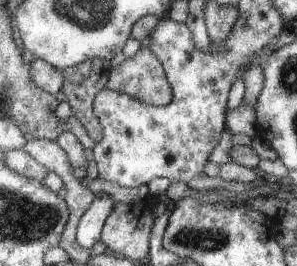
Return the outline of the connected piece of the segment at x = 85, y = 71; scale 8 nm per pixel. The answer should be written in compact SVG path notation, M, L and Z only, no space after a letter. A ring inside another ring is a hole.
M95 58L63 71L62 92L76 117L96 142L104 139L100 119L95 115L96 97L106 88L113 71L109 60Z

